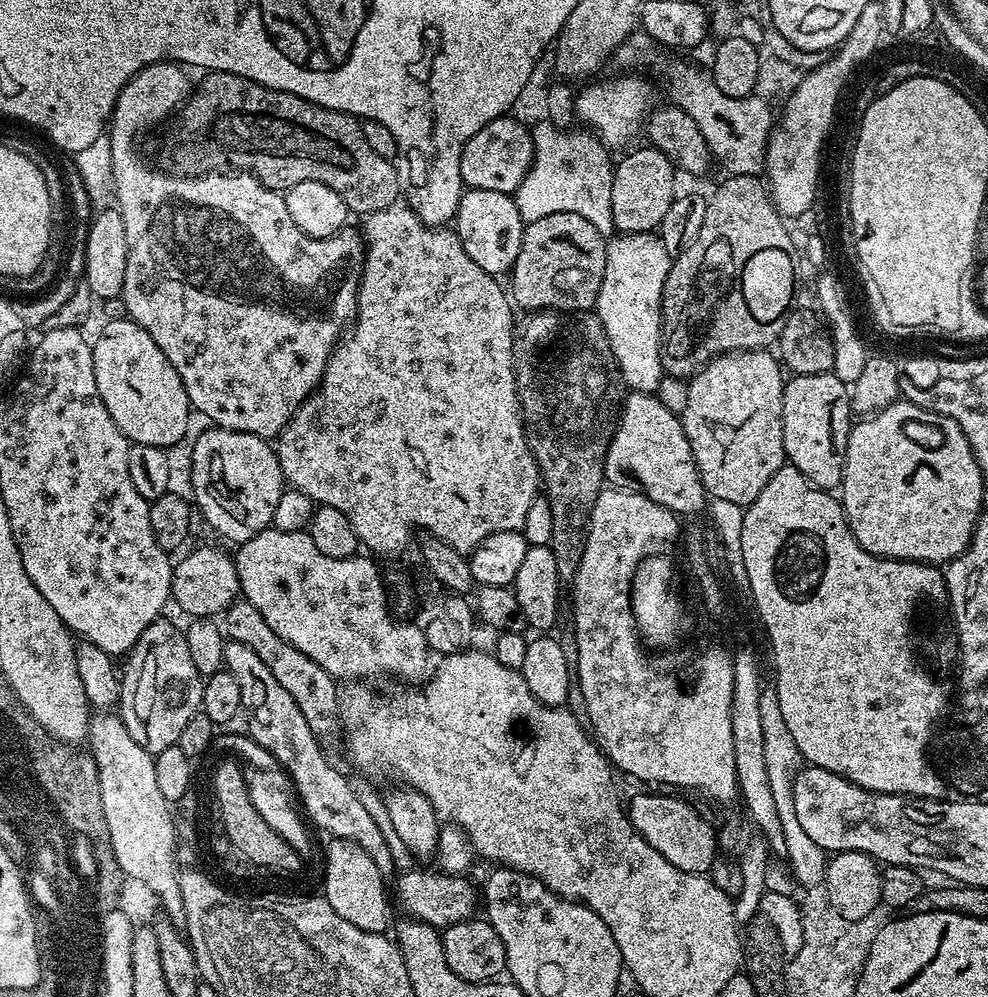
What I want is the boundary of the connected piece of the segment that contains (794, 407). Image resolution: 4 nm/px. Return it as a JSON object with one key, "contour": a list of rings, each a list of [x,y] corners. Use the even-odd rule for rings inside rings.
{"contour":[[[833,371],[822,374],[793,375],[784,385],[782,398],[782,442],[787,463],[792,464],[816,488],[839,489],[844,477],[844,459],[848,433],[854,423],[849,385],[840,381]]]}

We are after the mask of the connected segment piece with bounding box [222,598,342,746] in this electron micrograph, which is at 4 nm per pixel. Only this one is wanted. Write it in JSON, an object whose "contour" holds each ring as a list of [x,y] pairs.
{"contour":[[[246,598],[237,599],[236,603],[228,607],[227,612],[223,613],[222,624],[226,629],[227,635],[233,640],[242,642],[270,666],[270,674],[282,682],[282,687],[298,702],[298,710],[306,714],[306,722],[310,722],[310,730],[320,739],[321,744],[331,746],[339,745],[342,740],[342,696],[336,693],[337,681],[318,662],[310,662],[302,650],[294,650],[290,642],[278,638],[270,626],[266,626],[266,618],[254,610],[252,603]]]}

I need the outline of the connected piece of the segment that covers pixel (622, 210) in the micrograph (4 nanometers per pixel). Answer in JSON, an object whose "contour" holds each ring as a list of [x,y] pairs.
{"contour":[[[655,146],[633,147],[629,156],[615,161],[612,169],[612,185],[610,186],[610,210],[612,211],[612,227],[617,233],[656,232],[662,218],[666,218],[666,210],[676,201],[676,176],[678,169],[666,154],[659,152]]]}

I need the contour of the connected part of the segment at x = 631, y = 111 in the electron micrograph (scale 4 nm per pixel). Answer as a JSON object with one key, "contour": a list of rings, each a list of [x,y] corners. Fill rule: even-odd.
{"contour":[[[620,74],[617,80],[604,80],[601,84],[592,84],[580,92],[576,100],[576,116],[581,125],[587,126],[607,145],[616,150],[623,144],[631,145],[636,135],[641,135],[650,111],[648,99],[652,96],[652,88],[636,74]]]}

